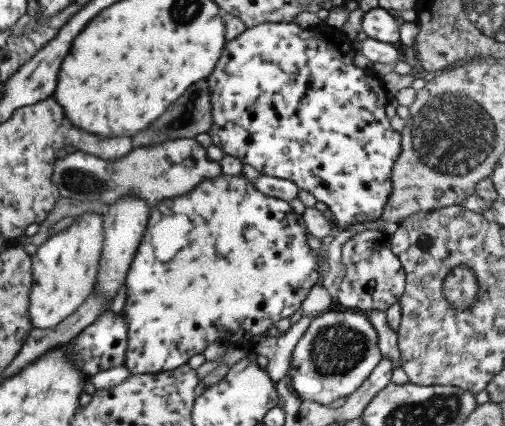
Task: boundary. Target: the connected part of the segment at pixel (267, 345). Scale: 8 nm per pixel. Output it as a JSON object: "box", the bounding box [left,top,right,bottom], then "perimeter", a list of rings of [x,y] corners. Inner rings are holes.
{"box":[252,316,313,383],"perimeter":[[[302,316],[279,336],[269,336],[267,334],[259,334],[252,336],[253,352],[261,354],[268,359],[268,363],[264,370],[271,382],[275,383],[282,378],[286,378],[289,370],[291,353],[295,344],[301,335],[306,331],[313,316]]]}

